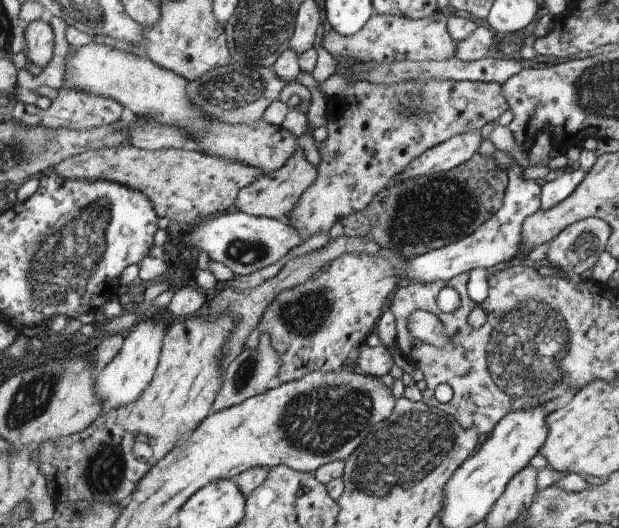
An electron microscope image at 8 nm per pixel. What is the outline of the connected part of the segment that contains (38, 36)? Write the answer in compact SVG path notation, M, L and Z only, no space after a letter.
M37 20L26 25L26 54L29 62L45 69L54 58L55 32L45 20Z

